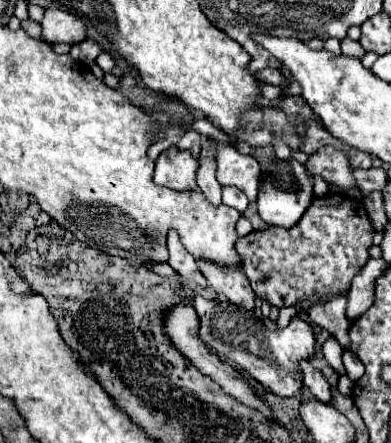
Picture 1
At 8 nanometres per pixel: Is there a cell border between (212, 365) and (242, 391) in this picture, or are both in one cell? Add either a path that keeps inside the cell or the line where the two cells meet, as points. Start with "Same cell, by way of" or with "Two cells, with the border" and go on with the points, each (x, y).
Same cell, by way of (226, 381)

